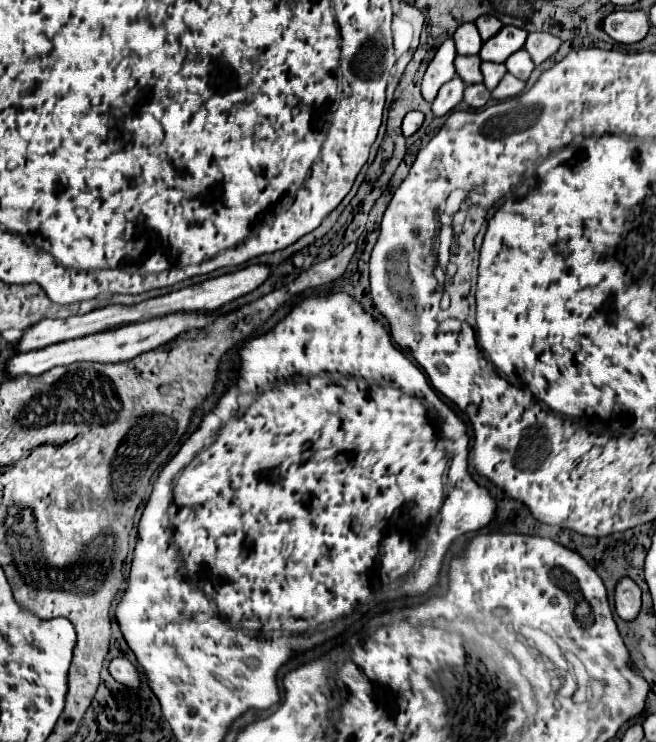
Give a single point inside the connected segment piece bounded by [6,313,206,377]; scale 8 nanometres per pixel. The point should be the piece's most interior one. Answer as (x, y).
(125, 343)

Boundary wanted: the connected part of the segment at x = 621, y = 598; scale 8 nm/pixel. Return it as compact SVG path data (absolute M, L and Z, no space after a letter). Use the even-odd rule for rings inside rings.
M622 577L622 579L616 583L614 607L616 607L616 613L618 613L624 621L636 619L636 615L638 615L638 611L640 611L640 587L638 587L630 577Z

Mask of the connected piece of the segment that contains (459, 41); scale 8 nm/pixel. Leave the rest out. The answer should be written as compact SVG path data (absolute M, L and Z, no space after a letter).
M474 23L460 25L452 39L456 43L456 53L458 55L478 55L480 47L482 47L482 39L480 39Z

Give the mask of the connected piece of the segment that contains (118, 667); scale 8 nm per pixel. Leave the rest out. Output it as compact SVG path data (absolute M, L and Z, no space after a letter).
M116 657L110 661L110 675L118 681L118 683L124 683L124 687L138 687L140 685L140 679L138 679L138 671L136 667L124 659L124 657Z

